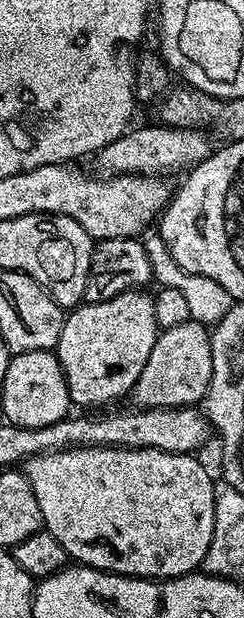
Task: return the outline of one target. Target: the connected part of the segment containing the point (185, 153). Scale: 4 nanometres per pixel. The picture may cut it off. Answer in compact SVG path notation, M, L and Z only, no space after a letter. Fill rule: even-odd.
M153 124L142 126L139 130L127 129L112 144L93 155L102 172L133 172L135 174L161 175L162 170L170 170L173 166L193 168L204 161L212 153L211 135L201 130L177 130L171 126ZM210 137L210 138L209 138Z

